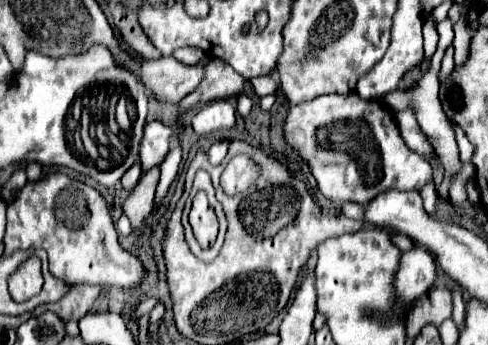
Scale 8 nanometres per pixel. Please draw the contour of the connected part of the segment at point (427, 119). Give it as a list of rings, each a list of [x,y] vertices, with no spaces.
[[[445,17],[445,19],[437,25],[437,31],[439,31],[439,45],[437,45],[435,55],[431,57],[429,71],[421,77],[421,81],[419,81],[413,89],[409,89],[409,91],[405,91],[405,93],[401,93],[401,91],[397,89],[397,91],[393,91],[393,93],[387,93],[377,98],[376,101],[385,103],[385,105],[389,105],[389,107],[393,107],[393,109],[405,109],[405,107],[413,107],[413,109],[415,109],[415,113],[417,113],[417,123],[419,123],[419,127],[423,129],[423,133],[431,139],[431,145],[433,145],[435,153],[439,155],[441,165],[443,165],[443,169],[445,169],[445,179],[443,179],[443,183],[441,183],[441,187],[439,187],[439,195],[447,199],[447,197],[449,197],[451,183],[453,183],[455,175],[461,173],[461,167],[463,167],[461,161],[459,161],[459,149],[457,149],[457,141],[455,141],[455,137],[453,137],[453,129],[451,129],[451,125],[447,123],[447,117],[445,117],[445,113],[443,113],[443,109],[441,109],[441,103],[439,103],[439,97],[437,97],[437,91],[439,91],[437,75],[439,75],[441,59],[443,59],[443,53],[445,53],[445,49],[449,47],[449,43],[453,43],[453,25],[451,25],[451,19]]]

